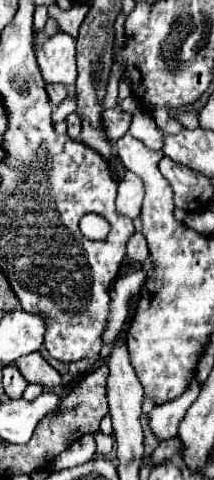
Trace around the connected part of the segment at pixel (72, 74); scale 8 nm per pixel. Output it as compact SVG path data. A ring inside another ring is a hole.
M66 33L52 35L36 53L44 83L76 83L76 41Z

